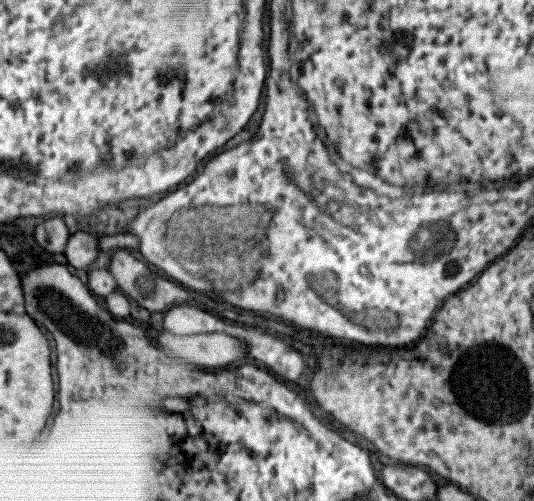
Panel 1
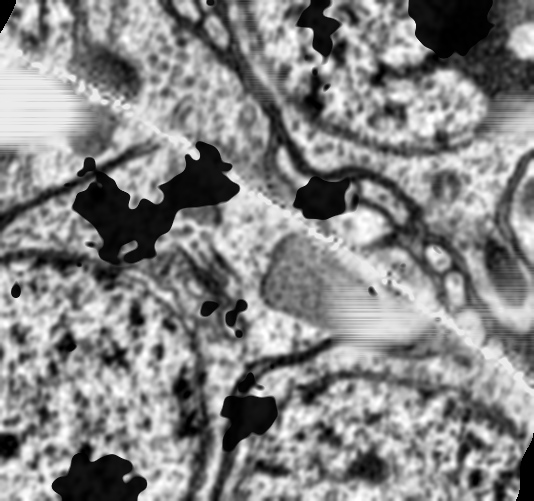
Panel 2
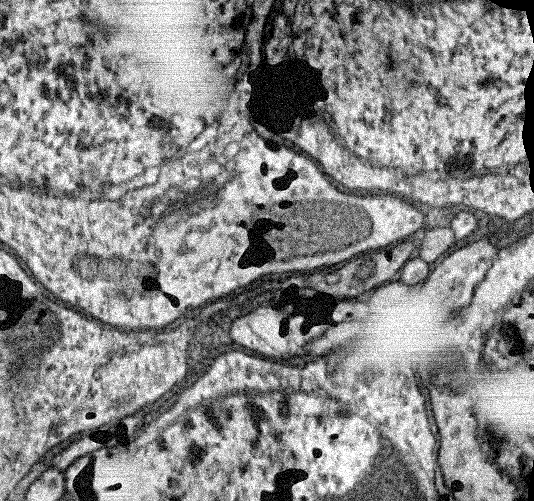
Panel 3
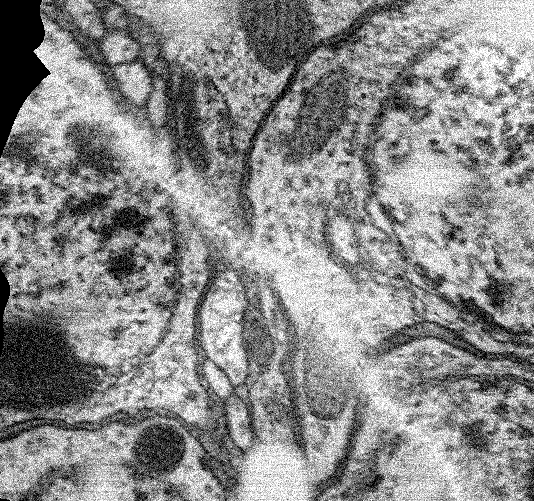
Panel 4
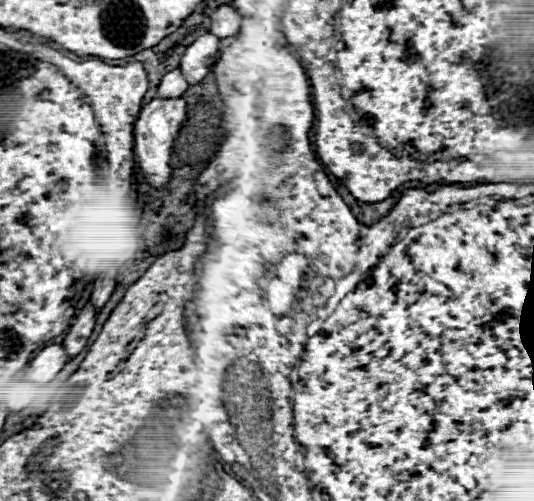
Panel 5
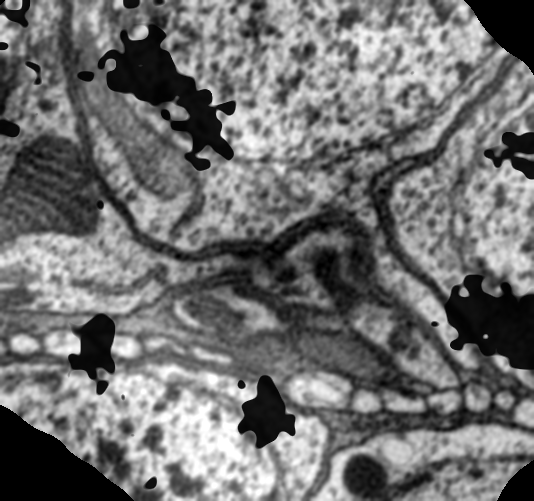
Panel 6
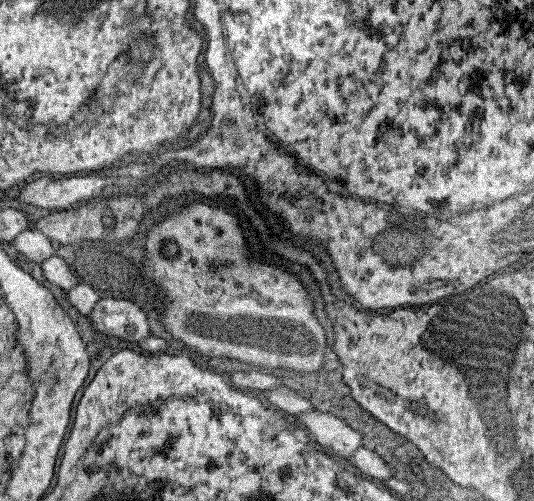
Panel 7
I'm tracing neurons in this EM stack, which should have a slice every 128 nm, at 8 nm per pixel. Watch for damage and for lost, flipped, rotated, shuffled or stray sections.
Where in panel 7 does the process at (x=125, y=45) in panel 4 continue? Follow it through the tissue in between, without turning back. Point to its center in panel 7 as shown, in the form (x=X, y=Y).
(x=365, y=460)

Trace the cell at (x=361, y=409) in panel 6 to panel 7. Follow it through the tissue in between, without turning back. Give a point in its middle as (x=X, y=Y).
(x=82, y=298)

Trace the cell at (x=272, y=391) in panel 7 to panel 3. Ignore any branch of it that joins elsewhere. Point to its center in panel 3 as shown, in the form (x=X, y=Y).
(x=86, y=445)

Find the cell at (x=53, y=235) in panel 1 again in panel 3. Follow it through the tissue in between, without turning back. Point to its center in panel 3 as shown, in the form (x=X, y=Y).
(x=464, y=224)

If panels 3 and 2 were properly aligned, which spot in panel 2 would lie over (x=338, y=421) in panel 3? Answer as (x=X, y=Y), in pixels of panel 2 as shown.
(x=432, y=133)

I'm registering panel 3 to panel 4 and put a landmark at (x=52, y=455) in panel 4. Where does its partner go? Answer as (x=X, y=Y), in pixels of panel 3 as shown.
(x=469, y=476)

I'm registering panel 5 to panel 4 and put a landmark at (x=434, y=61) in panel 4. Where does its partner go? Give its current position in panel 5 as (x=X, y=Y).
(x=322, y=471)

